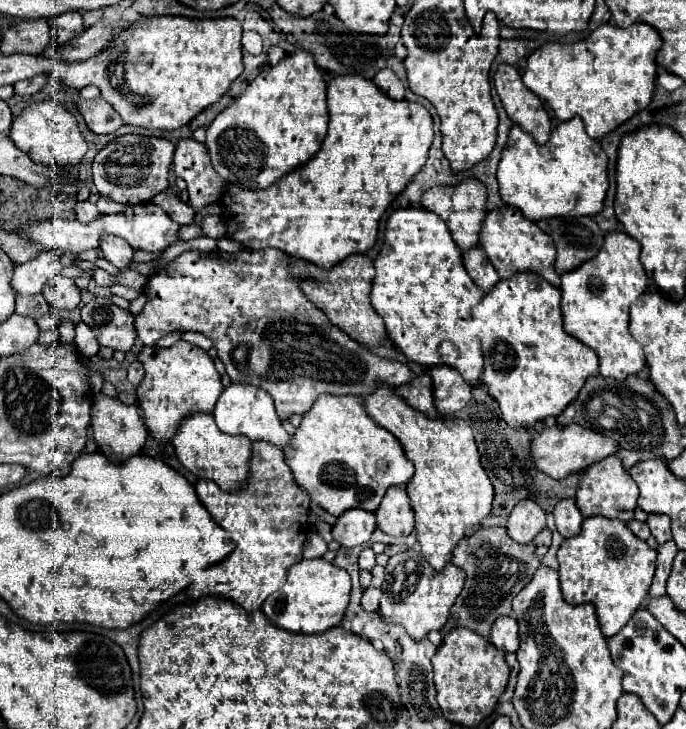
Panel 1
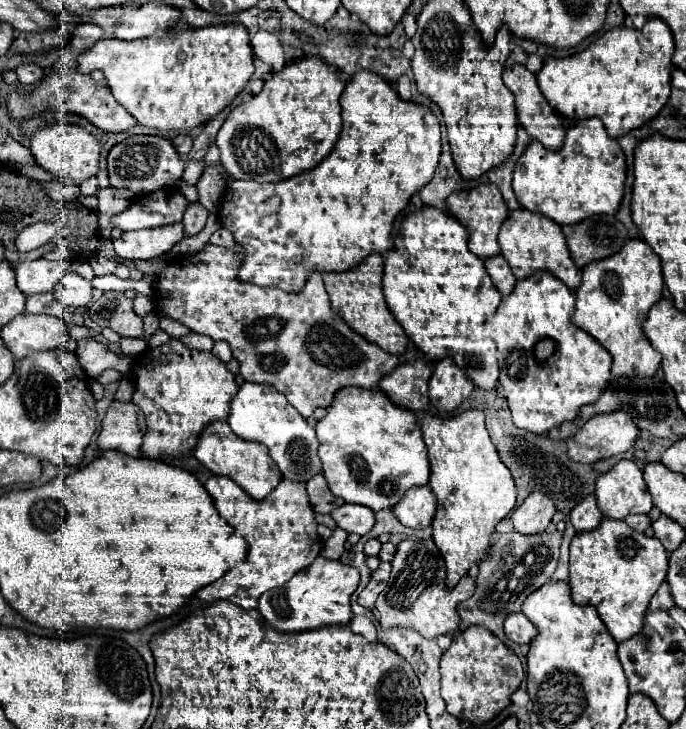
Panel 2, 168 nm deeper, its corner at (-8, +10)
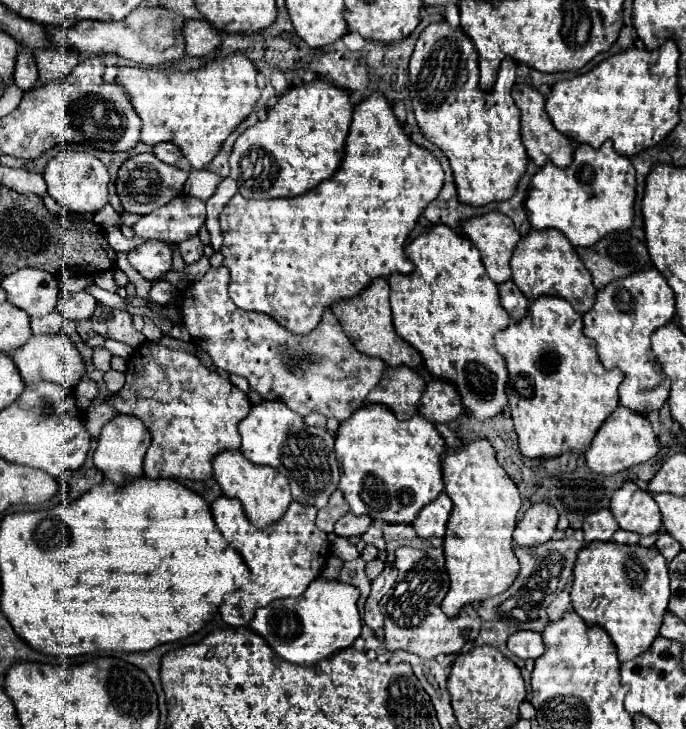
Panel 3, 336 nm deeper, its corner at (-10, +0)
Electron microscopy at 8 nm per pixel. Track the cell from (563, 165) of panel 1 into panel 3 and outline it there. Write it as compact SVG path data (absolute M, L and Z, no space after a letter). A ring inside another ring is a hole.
M604 142L600 148L580 144L574 150L574 160L568 168L556 168L554 164L544 164L538 168L530 182L530 192L526 198L526 214L536 230L558 228L574 246L592 246L608 232L624 232L632 226L634 218L634 198L636 198L636 172L632 162L612 148L612 142Z

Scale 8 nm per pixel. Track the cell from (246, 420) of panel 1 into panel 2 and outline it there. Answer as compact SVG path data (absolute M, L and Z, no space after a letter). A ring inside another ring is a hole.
M244 382L230 404L228 424L240 438L268 446L268 452L284 478L290 478L292 482L308 482L312 476L322 474L316 430L286 402L286 396L272 386Z

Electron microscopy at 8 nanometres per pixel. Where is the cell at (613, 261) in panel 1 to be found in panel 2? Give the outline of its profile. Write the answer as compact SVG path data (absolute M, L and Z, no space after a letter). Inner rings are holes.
M628 240L622 250L606 260L592 262L584 268L582 284L576 294L574 324L596 338L614 358L612 374L620 376L654 376L660 368L660 352L652 348L642 332L648 310L662 298L664 278L660 258L644 240Z

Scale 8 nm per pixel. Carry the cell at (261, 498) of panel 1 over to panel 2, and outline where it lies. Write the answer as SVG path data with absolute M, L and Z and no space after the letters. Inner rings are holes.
M212 476L204 486L214 498L220 516L226 518L234 532L248 542L248 556L242 564L224 574L220 582L204 586L194 596L206 602L228 600L240 608L256 608L258 598L264 592L286 584L296 572L310 566L320 554L322 542L316 532L316 518L308 502L306 484L282 480L262 502L250 498L234 480L226 476Z

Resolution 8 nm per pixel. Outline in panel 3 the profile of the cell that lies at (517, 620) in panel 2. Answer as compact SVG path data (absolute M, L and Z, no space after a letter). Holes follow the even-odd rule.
M518 630L508 638L508 650L518 658L538 658L544 654L544 642L538 632Z

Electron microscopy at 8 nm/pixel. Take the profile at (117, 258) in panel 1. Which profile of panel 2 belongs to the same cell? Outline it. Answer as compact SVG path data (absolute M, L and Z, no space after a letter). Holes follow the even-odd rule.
M170 224L160 228L146 228L136 232L124 232L114 240L114 252L124 260L152 260L172 250L184 238L182 224Z

